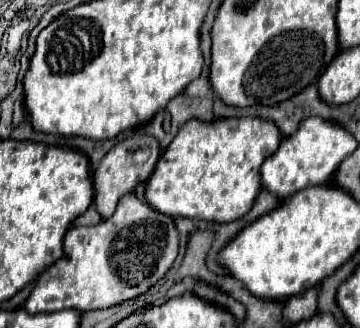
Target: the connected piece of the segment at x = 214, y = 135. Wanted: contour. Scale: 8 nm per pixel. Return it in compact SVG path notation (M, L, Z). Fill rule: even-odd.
M232 117L232 119L214 119L210 123L190 119L186 121L168 149L162 153L154 173L146 185L146 199L150 207L162 211L170 217L186 217L186 219L202 219L214 223L230 223L244 217L262 187L260 167L262 163L280 147L282 133L274 121L258 119L258 117Z

